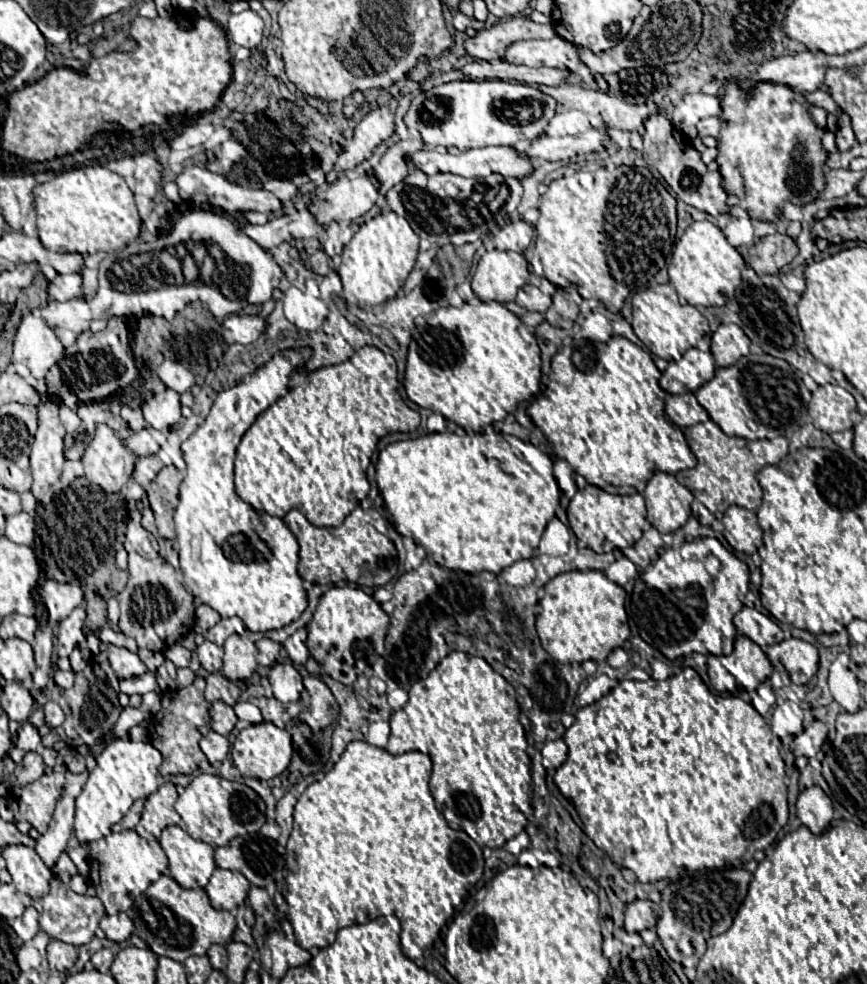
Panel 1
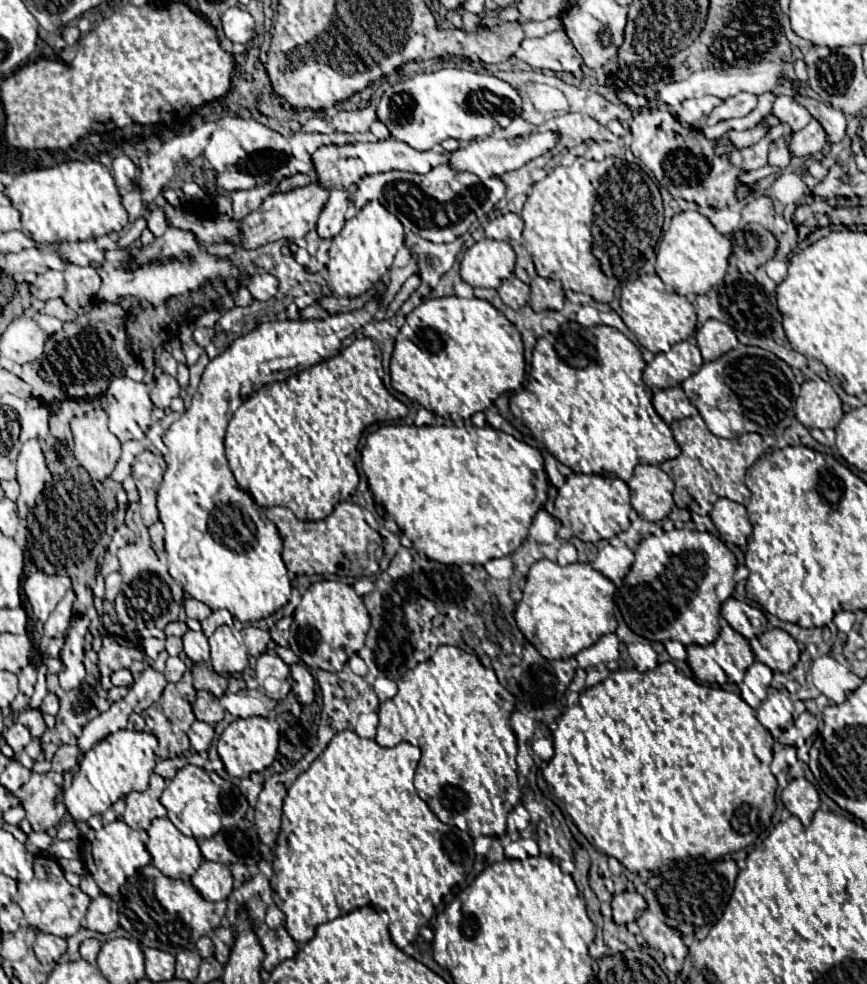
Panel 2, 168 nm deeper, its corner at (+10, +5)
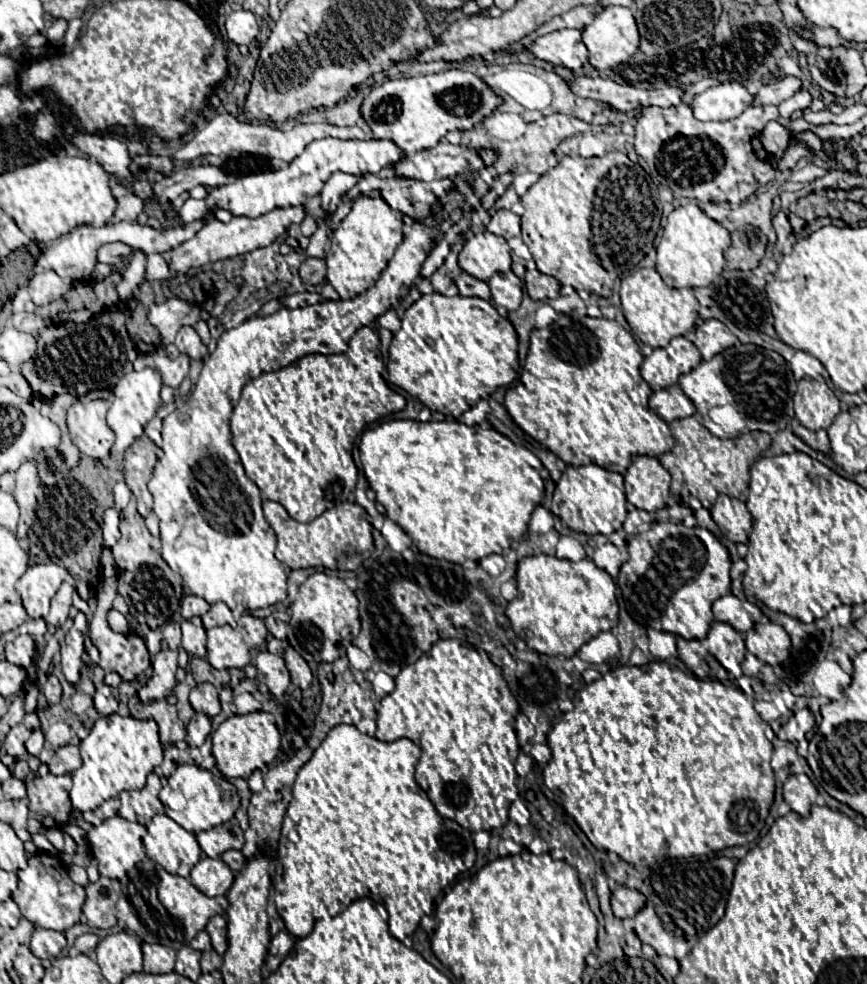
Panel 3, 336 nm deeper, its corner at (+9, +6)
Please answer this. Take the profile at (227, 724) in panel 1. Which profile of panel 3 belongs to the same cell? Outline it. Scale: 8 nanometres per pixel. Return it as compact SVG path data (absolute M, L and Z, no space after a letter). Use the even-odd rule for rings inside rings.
M197 684L193 688L193 692L189 694L189 702L195 708L195 712L205 714L209 718L213 718L213 716L217 716L221 712L217 688L213 684Z

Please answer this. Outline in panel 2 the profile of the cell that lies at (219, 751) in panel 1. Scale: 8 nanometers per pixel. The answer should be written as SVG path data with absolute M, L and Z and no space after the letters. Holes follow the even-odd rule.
M194 721L190 731L188 731L188 737L190 737L190 745L198 753L204 753L210 747L210 741L214 737L214 729L212 729L212 725L208 725L204 721Z

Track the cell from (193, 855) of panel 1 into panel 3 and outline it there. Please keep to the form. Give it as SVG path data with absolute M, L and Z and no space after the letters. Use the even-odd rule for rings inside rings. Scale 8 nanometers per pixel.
M157 814L147 826L143 846L153 862L161 864L169 874L183 878L189 878L191 868L201 858L201 848L195 834L181 828L167 814Z

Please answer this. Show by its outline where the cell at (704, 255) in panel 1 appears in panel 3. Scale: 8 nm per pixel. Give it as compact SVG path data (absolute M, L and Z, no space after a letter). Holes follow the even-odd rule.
M697 204L679 206L669 214L661 242L657 246L657 272L661 272L661 278L665 284L669 284L669 288L709 286L725 268L723 252L729 248L729 244L729 232L701 212Z

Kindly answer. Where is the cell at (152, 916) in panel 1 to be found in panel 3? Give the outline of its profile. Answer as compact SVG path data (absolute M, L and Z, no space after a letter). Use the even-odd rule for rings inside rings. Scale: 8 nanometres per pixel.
M143 860L127 874L127 882L123 884L119 902L117 902L117 918L127 924L131 932L135 932L143 942L163 944L173 950L189 946L189 942L197 936L197 932L205 930L209 918L217 914L225 914L229 902L225 896L209 898L199 892L189 880L181 876L169 874L165 868L151 860Z

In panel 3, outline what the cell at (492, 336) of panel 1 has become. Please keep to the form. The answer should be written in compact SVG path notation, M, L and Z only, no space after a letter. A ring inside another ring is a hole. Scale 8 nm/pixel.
M425 294L407 308L389 348L389 382L421 400L431 412L459 418L481 398L519 376L517 332L513 324L481 298Z

